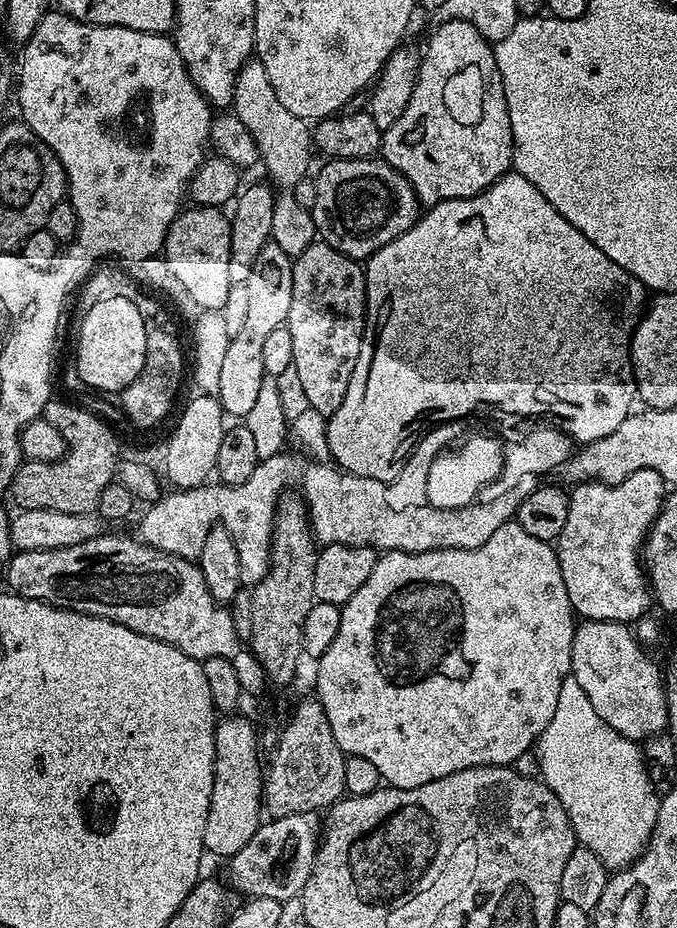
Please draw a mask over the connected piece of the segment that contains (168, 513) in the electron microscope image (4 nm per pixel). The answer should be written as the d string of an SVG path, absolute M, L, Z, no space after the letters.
M281 454L274 458L261 460L260 465L254 470L254 474L250 474L250 478L238 486L219 482L205 482L200 487L188 491L170 491L169 496L167 493L155 501L149 507L152 509L141 518L140 532L138 531L139 539L149 544L151 548L168 552L171 556L181 556L187 560L195 561L202 550L202 542L206 542L210 530L217 527L219 522L231 534L234 546L238 550L241 581L248 586L256 585L268 573L268 563L272 553L272 523L276 517L276 504L280 501L282 493L287 489L284 487L287 486L288 479L296 472L296 460L288 455Z

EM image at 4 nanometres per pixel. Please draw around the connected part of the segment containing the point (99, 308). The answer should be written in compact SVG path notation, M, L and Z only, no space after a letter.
M108 294L104 301L95 302L88 312L79 317L80 333L76 336L76 372L88 388L119 394L138 374L146 362L145 317L138 306L126 297Z

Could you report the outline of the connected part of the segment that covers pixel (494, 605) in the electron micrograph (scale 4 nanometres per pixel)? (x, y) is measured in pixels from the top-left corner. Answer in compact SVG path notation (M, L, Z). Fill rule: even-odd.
M515 522L498 526L487 542L474 549L384 552L374 570L370 570L370 578L358 586L358 594L342 605L340 613L342 626L338 626L334 642L330 642L330 650L318 657L320 665L316 668L314 696L322 710L326 710L326 718L330 718L330 730L340 749L347 755L367 758L378 770L381 781L394 788L426 786L426 782L446 778L446 774L487 764L515 765L518 754L529 751L540 739L542 730L546 730L550 718L554 718L562 682L572 671L572 647L578 620L566 594L566 582L562 582L556 549L549 541L526 534Z

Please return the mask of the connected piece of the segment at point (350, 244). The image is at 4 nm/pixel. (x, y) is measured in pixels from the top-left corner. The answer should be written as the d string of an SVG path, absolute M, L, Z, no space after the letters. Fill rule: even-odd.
M382 158L329 159L314 176L316 197L311 208L319 239L357 262L367 261L382 246L416 225L422 205L411 182Z

